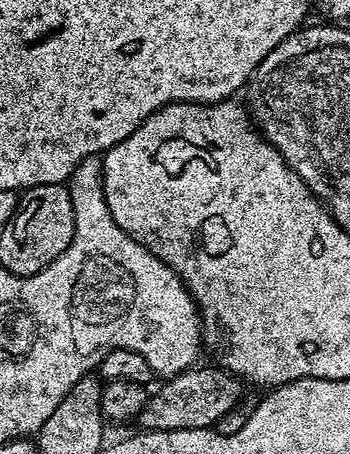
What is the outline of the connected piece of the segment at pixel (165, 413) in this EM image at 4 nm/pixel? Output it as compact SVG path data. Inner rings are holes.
M193 367L185 373L167 378L157 393L149 396L148 402L142 407L138 418L139 428L144 431L182 431L183 429L210 429L219 426L224 416L231 409L241 404L239 377L232 376L223 367L200 369Z

